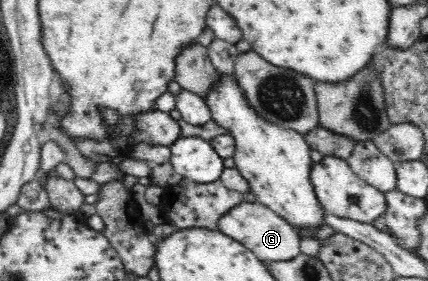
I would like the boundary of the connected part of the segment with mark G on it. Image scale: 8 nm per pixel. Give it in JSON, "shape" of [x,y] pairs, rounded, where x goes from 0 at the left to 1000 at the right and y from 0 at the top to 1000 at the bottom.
{"shape":[[[570,715],[565,726],[540,740],[514,772],[507,819],[575,883],[584,883],[610,929],[671,929],[703,900],[703,851],[696,843],[694,815],[650,758],[607,719],[582,722]]]}

